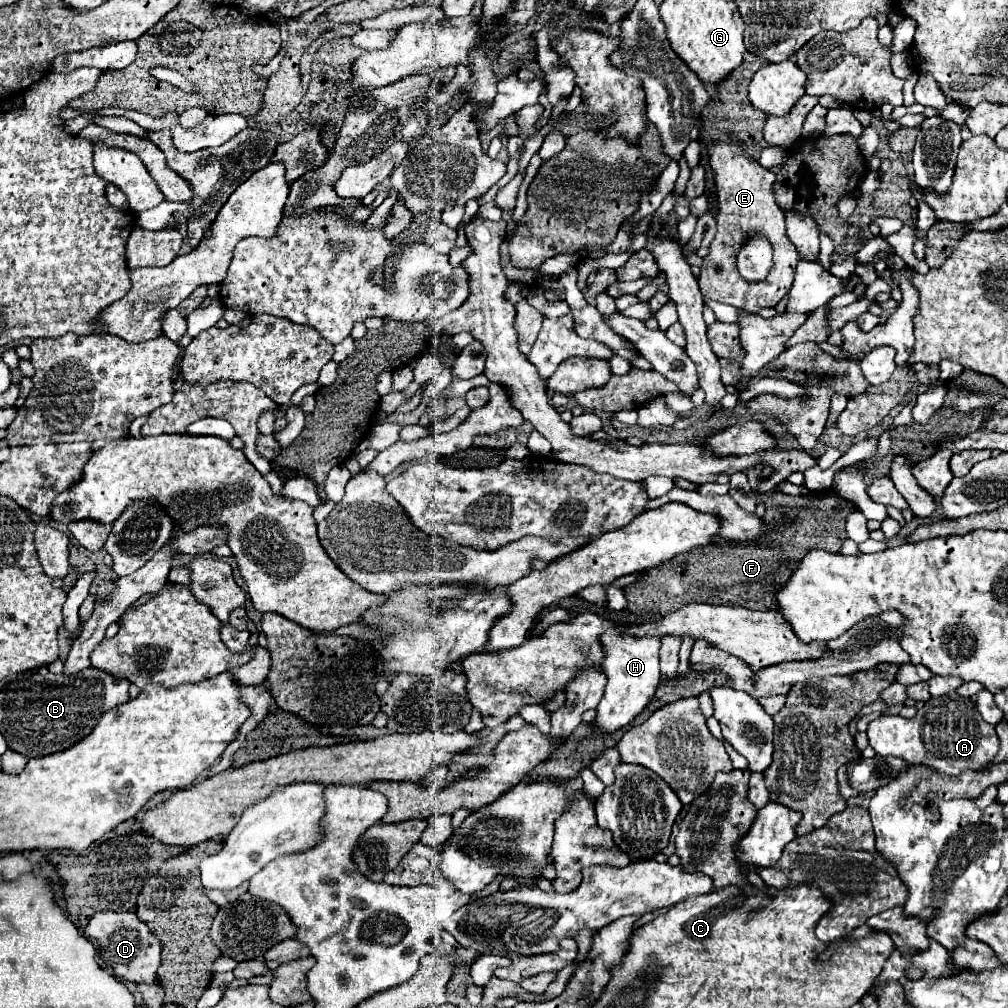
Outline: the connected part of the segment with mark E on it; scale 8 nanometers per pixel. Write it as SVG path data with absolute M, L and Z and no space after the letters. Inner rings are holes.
M720 135L720 143L716 143L710 149L710 165L716 173L720 209L716 215L718 231L710 243L710 253L704 257L704 265L698 275L698 285L706 299L758 313L762 309L776 307L778 301L790 291L798 255L796 255L796 247L786 237L784 211L774 201L774 193L772 193L774 173L764 169L758 161L752 161L736 145L738 145L736 139L732 139L730 135ZM754 235L764 235L774 249L772 271L768 273L768 279L762 279L760 283L748 283L738 273L736 266L736 255L740 247Z

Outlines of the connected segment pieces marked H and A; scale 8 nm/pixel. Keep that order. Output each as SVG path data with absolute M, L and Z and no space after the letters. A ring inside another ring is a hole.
M620 629L608 631L604 635L604 673L608 677L608 683L606 683L604 697L596 707L598 715L592 723L602 735L614 733L630 725L654 697L660 683L658 649L660 649L658 637L638 639L638 637L630 637L628 633L620 633Z
M946 693L928 699L912 719L900 715L882 715L866 729L868 741L878 755L894 755L908 763L924 763L946 775L960 775L966 769L982 769L992 763L1000 741L990 723L980 719L972 699ZM942 727L942 737L940 737Z

